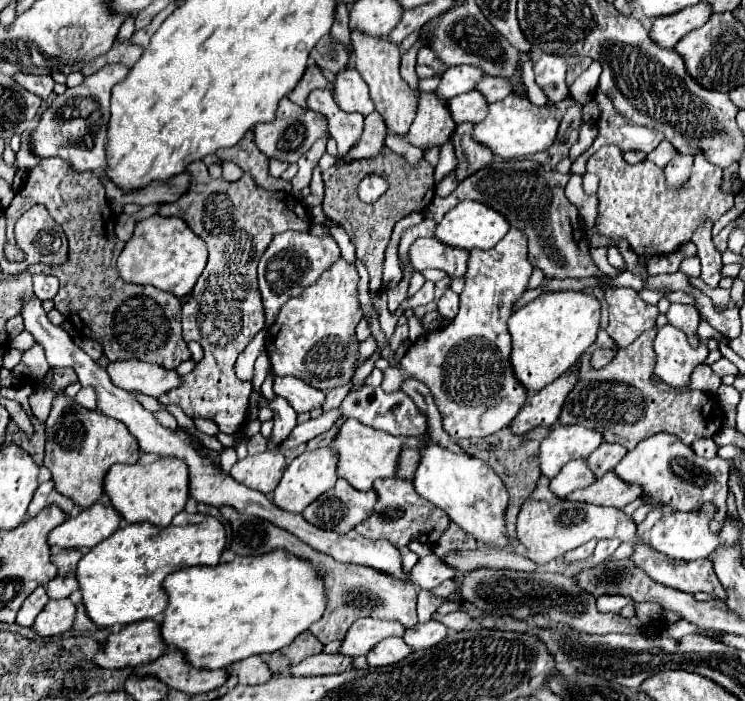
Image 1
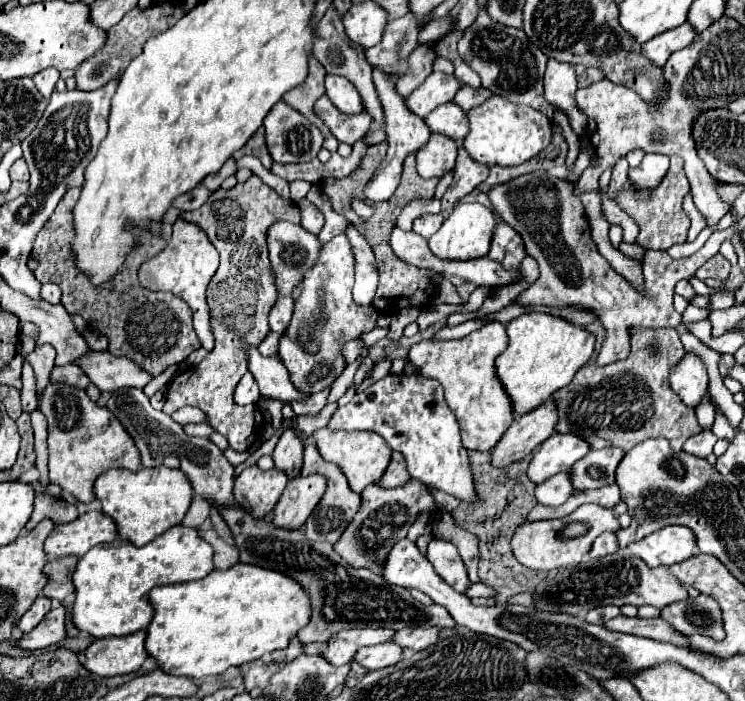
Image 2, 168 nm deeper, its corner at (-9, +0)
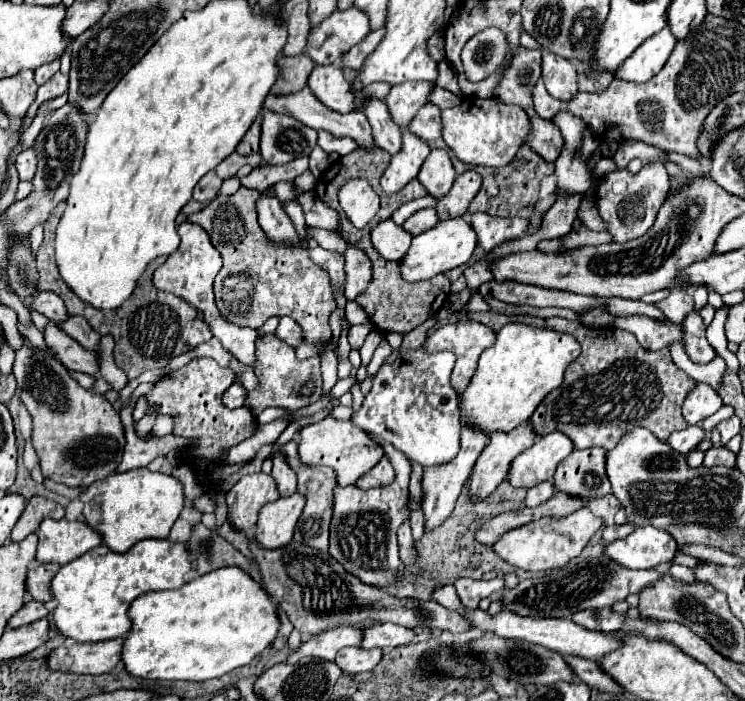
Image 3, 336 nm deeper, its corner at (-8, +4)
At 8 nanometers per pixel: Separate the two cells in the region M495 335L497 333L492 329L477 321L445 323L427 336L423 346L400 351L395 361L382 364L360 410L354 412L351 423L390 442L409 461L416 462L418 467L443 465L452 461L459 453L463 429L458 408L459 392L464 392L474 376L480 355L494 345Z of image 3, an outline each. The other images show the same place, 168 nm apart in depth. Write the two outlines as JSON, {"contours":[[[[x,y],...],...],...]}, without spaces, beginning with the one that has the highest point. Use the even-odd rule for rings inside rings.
{"contours":[[[[458,321],[445,323],[427,336],[423,343],[429,352],[450,351],[457,357],[451,373],[451,384],[455,391],[464,392],[476,371],[478,358],[494,345],[495,335],[492,329],[477,321]]],[[[425,346],[400,351],[399,354],[392,363],[382,364],[372,381],[370,392],[365,395],[360,410],[354,412],[351,423],[390,442],[409,461],[416,462],[418,467],[446,464],[459,453],[463,429],[458,408],[459,392],[455,391],[451,384],[451,373],[457,357],[447,350],[429,352]]]]}

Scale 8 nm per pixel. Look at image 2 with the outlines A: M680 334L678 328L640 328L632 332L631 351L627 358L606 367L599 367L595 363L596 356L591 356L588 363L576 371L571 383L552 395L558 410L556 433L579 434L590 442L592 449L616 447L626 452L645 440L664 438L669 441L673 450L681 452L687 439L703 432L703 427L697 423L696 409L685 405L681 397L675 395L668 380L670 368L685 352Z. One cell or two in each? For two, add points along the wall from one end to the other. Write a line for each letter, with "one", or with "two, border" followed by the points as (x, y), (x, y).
A: one

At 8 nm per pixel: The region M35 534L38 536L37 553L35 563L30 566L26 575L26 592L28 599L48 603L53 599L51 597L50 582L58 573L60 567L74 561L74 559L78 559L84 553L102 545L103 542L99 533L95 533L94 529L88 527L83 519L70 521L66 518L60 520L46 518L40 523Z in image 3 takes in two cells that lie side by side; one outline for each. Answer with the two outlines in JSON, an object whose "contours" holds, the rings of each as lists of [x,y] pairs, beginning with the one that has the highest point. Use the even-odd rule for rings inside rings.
{"contours":[[[[43,519],[35,531],[38,536],[35,563],[66,565],[91,549],[102,545],[102,537],[88,527],[83,519]]],[[[52,563],[37,564],[30,566],[26,575],[26,592],[28,599],[48,603],[51,597],[50,582],[60,570],[60,565]]]]}

